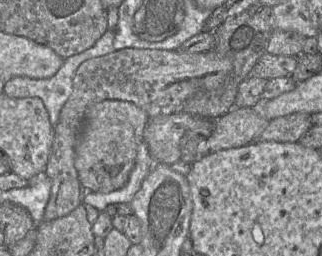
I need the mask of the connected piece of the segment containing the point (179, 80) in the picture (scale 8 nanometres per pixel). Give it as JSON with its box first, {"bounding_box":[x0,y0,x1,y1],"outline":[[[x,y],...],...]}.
{"bounding_box":[44,48,232,221],"outline":[[[124,48],[81,63],[73,77],[72,93],[53,127],[51,152],[44,170],[51,180],[44,221],[66,216],[82,204],[83,187],[78,179],[74,158],[85,111],[89,106],[104,100],[122,100],[132,102],[144,110],[149,118],[181,113],[183,103],[191,96],[221,88],[232,69],[231,61],[214,50],[182,53],[178,50]]]}

